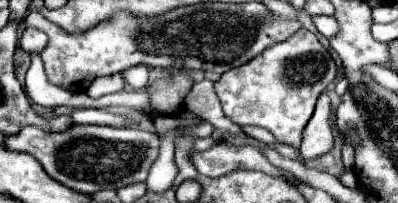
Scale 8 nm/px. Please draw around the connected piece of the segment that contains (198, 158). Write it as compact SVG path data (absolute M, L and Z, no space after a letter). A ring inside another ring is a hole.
M214 145L208 151L194 151L192 153L194 165L200 173L208 175L208 177L220 177L228 171L246 167L246 169L258 169L270 175L278 175L284 177L282 171L278 171L276 167L270 165L270 161L262 155L260 149L254 147L234 147L234 145ZM228 167L228 171L226 171Z

